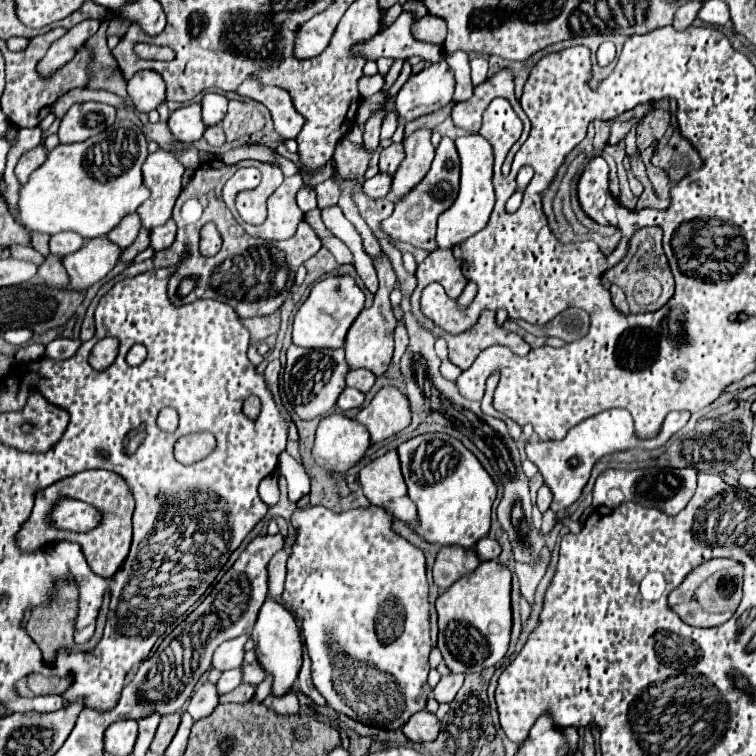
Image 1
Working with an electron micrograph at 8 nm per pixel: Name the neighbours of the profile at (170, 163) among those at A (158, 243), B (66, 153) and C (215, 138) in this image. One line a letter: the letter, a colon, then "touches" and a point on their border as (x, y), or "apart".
A: touches (161, 224)
B: touches (145, 184)
C: apart

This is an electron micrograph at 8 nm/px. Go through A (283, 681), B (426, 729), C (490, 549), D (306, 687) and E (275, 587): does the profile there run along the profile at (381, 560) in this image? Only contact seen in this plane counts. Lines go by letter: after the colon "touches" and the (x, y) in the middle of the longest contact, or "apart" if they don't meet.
A: touches (295, 620)
B: touches (412, 715)
C: apart
D: touches (312, 678)
E: touches (285, 576)

